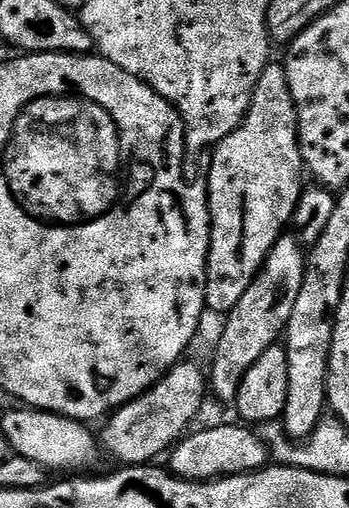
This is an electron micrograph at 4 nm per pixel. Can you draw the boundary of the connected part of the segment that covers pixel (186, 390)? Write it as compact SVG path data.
M187 362L176 363L155 386L133 401L126 403L124 407L118 408L102 424L102 426L104 425L103 439L101 435L102 450L106 454L108 451L116 459L116 464L150 464L152 461L158 460L155 458L163 450L164 454L192 426L190 423L194 421L195 414L203 407L205 371L204 368L202 371L197 364Z

